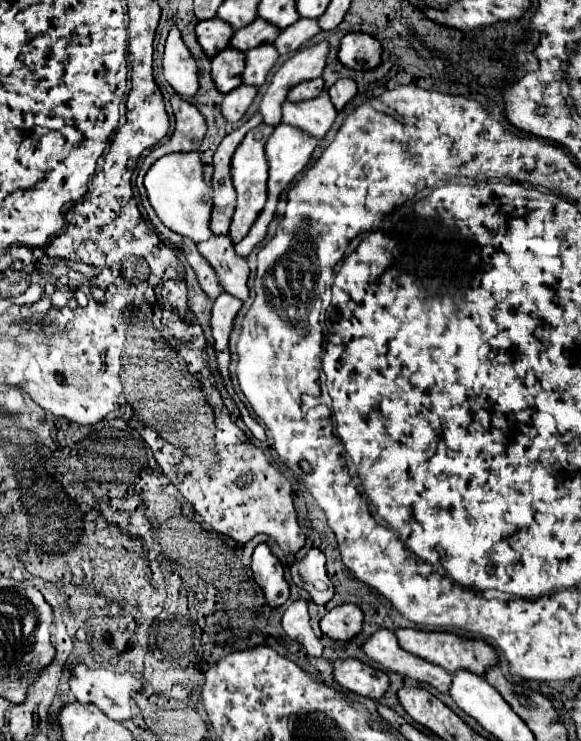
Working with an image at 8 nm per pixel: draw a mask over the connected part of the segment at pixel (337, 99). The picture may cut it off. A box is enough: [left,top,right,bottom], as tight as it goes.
[330,79,356,111]

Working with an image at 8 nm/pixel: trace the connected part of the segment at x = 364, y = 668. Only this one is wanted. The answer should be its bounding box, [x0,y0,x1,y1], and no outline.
[334,659,390,701]

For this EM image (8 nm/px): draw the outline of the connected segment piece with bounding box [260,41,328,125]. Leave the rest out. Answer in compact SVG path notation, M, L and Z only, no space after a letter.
M320 41L310 49L306 47L298 51L274 73L268 91L264 93L264 99L260 103L260 113L266 125L280 123L280 115L282 115L280 107L286 101L286 93L290 91L290 87L320 77L322 69L326 67L326 57L328 57L328 41Z

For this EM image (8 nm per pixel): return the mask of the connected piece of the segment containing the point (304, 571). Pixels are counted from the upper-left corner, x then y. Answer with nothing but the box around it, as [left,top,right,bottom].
[290,549,334,605]

